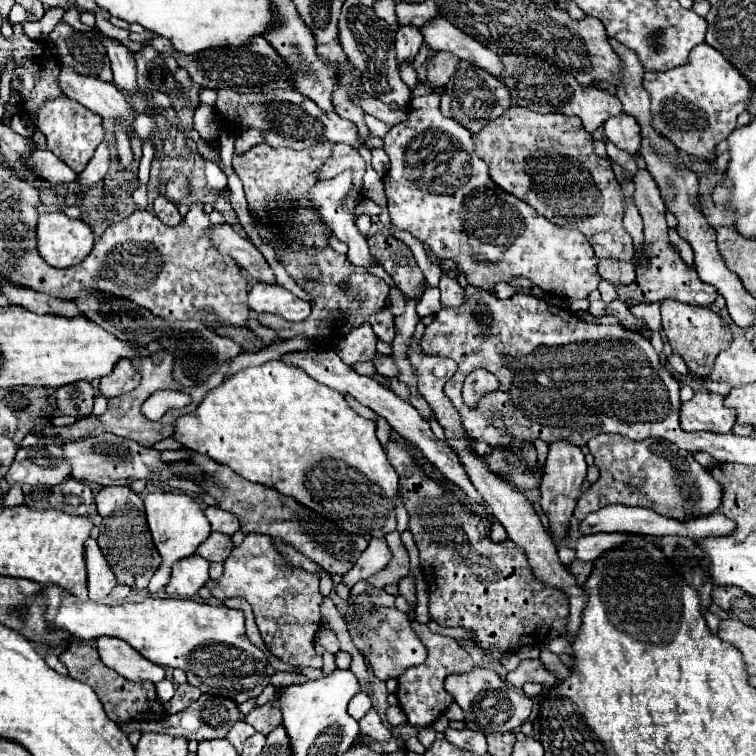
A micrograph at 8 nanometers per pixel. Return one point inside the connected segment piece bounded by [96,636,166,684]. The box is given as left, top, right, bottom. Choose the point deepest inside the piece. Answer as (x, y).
(118, 655)

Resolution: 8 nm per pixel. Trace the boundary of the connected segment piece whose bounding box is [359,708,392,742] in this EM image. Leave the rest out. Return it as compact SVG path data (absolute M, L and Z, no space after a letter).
M371 708L368 713L359 721L360 732L368 734L380 742L388 740L392 734L390 730L384 726L380 716L374 708Z

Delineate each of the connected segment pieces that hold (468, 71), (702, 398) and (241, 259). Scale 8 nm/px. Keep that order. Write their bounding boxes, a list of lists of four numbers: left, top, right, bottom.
[[446,60,510,134],[680,392,736,434],[210,226,276,284]]

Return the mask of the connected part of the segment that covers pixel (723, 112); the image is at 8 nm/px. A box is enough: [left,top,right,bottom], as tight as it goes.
[644,44,752,162]

